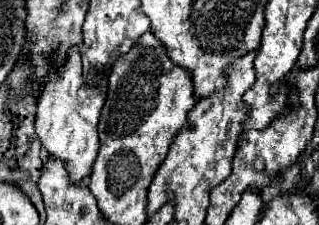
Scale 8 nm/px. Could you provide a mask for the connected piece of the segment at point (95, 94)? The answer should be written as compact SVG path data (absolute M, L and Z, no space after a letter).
M78 46L70 50L70 56L66 56L66 64L62 64L62 68L64 70L58 72L58 76L50 76L50 80L46 80L46 88L42 88L38 96L36 134L50 156L66 162L70 180L80 182L90 176L92 164L98 156L100 144L96 126L106 98L106 84L86 84Z

